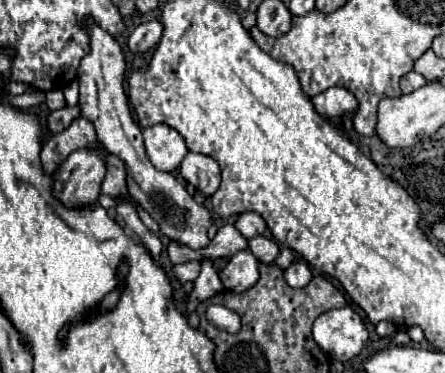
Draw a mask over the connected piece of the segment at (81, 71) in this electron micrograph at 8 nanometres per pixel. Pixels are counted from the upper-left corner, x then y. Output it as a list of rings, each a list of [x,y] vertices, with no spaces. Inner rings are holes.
[[[89,22],[87,26],[91,34],[91,50],[77,68],[81,116],[95,126],[97,140],[103,144],[103,148],[121,158],[121,162],[127,168],[127,190],[131,198],[135,198],[139,206],[153,216],[153,220],[161,228],[161,234],[193,250],[205,248],[209,244],[207,228],[211,226],[211,214],[205,206],[197,204],[193,196],[189,196],[185,186],[171,172],[161,172],[153,168],[153,164],[149,162],[143,148],[141,128],[131,116],[129,100],[123,90],[125,56],[115,38],[111,38],[105,30],[101,30],[93,22]]]

